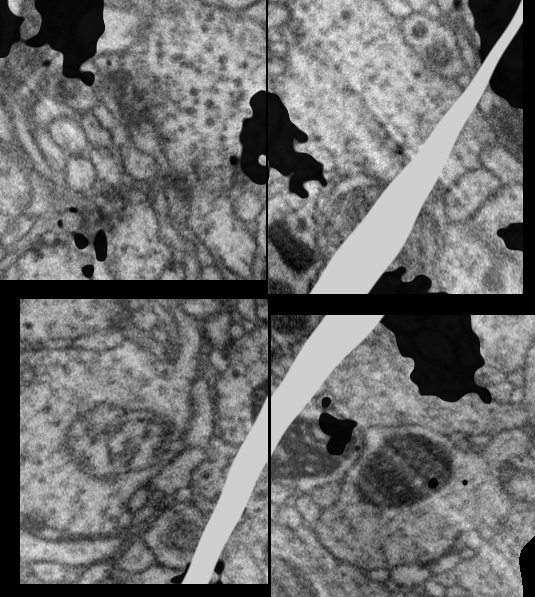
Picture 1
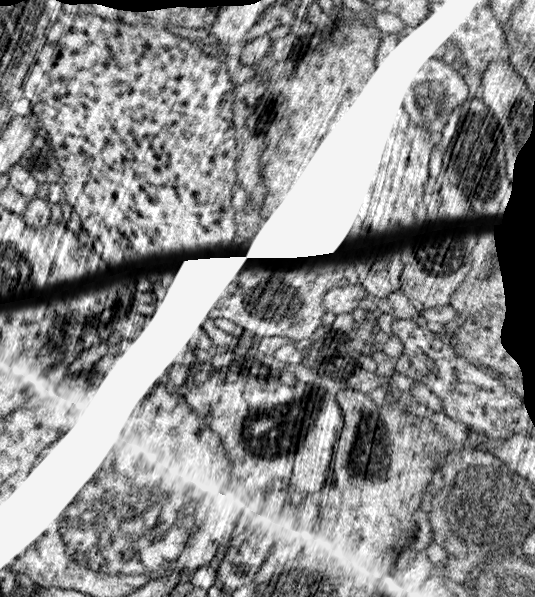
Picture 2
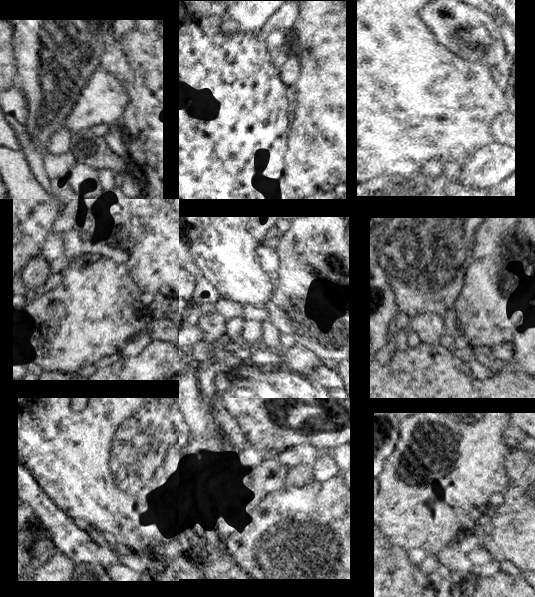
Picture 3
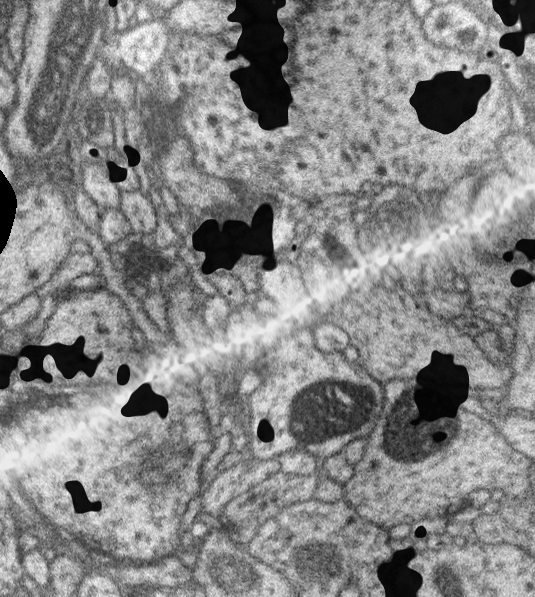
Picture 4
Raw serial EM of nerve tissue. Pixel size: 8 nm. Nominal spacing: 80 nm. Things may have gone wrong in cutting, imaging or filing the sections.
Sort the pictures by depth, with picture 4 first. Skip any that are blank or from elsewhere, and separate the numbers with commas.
4, 1, 3, 2

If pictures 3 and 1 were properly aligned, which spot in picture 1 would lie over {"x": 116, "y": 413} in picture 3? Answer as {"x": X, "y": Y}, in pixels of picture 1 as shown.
{"x": 66, "y": 393}

